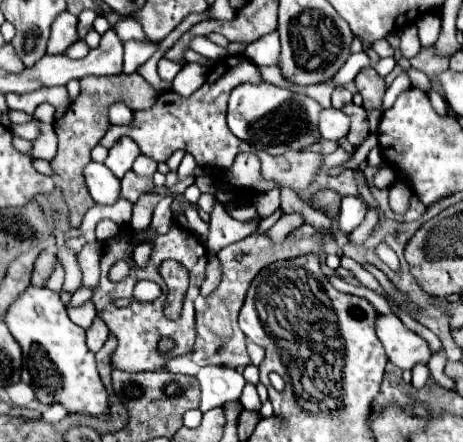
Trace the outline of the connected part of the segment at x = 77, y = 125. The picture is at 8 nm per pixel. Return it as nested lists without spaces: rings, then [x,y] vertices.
[[[138,73],[132,75],[108,75],[108,77],[84,77],[80,79],[80,95],[76,101],[70,105],[64,117],[54,121],[54,131],[60,139],[58,145],[58,155],[50,161],[54,175],[60,179],[60,189],[64,195],[64,201],[68,205],[68,217],[70,217],[70,227],[80,227],[84,213],[94,205],[86,183],[84,183],[84,165],[90,163],[90,151],[100,143],[100,139],[106,133],[106,127],[110,123],[104,123],[104,113],[110,107],[110,87],[150,87],[146,79]]]

